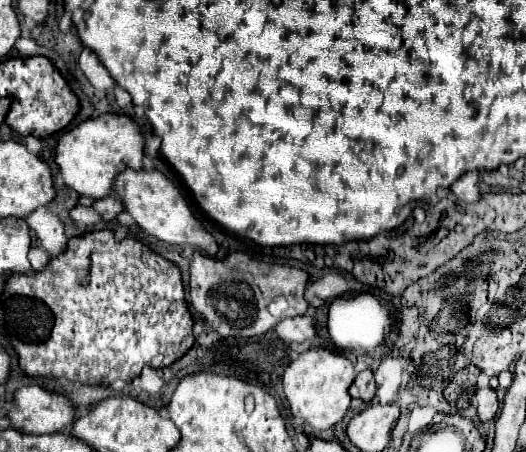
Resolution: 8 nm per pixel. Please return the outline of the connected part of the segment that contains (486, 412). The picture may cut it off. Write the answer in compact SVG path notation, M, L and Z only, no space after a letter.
M492 387L478 389L476 399L478 399L478 417L480 417L480 421L490 421L498 411L498 395L496 395L496 391Z

